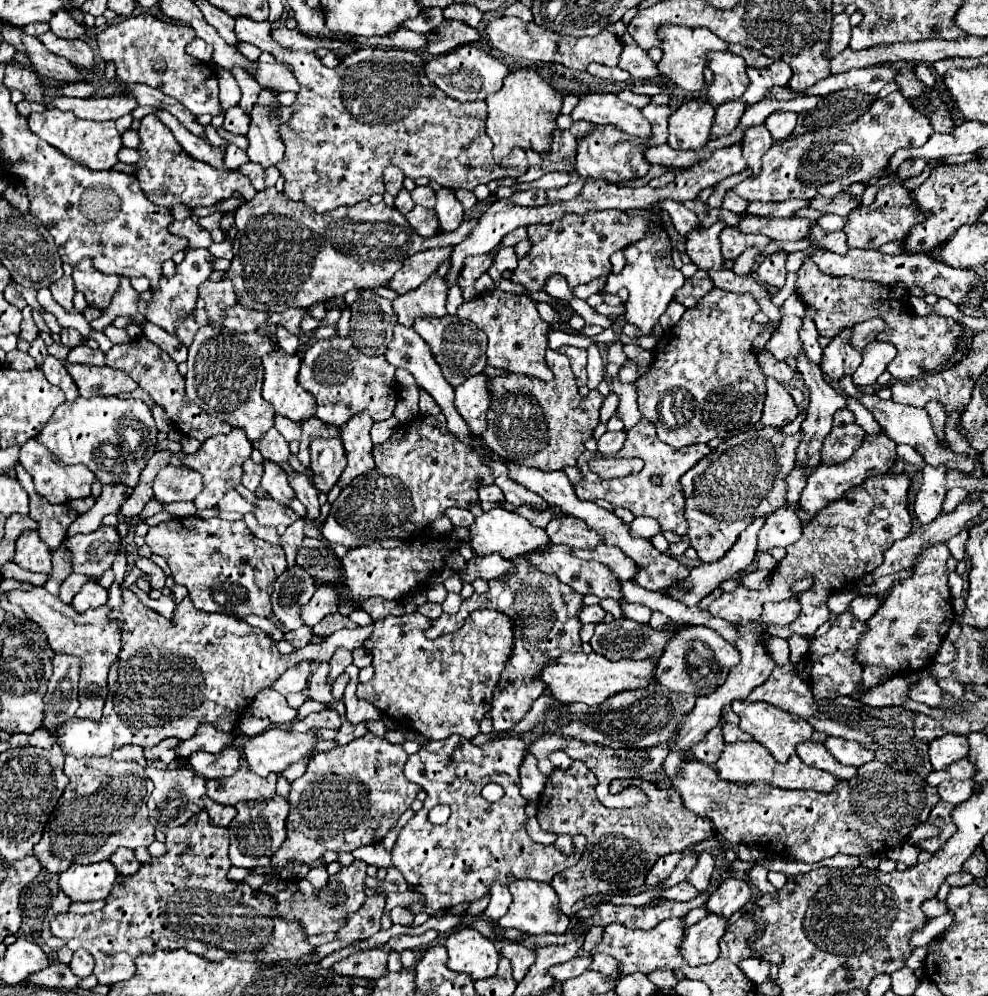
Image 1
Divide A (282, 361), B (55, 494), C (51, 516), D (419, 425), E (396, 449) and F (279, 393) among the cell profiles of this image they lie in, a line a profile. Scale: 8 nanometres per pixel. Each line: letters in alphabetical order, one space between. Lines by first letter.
A F
B
C
D E

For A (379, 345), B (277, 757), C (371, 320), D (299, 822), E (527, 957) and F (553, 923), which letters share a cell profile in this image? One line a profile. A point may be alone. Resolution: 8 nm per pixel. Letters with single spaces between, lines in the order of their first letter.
A C
B
D
E
F

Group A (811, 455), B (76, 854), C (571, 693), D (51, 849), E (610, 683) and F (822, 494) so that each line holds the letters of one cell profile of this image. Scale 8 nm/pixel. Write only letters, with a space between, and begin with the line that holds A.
A
B D
C E
F

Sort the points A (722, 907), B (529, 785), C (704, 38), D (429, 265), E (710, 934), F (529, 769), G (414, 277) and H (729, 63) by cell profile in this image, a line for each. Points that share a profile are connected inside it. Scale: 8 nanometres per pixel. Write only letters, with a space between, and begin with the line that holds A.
A
B F
C
D G
E
H

